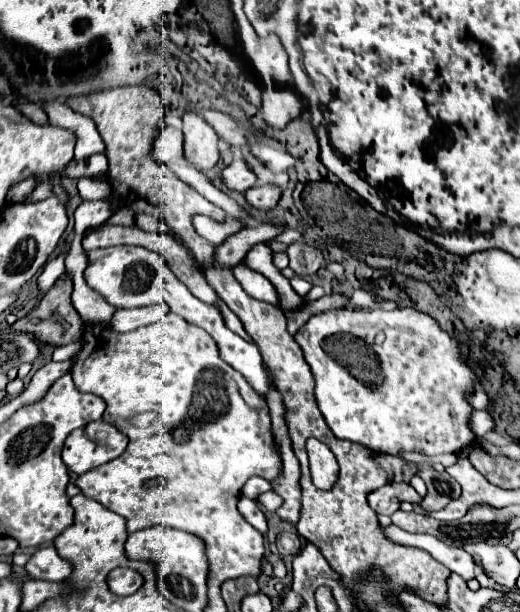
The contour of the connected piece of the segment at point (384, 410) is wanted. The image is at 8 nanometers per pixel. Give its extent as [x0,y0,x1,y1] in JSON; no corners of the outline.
[295,310,479,456]

